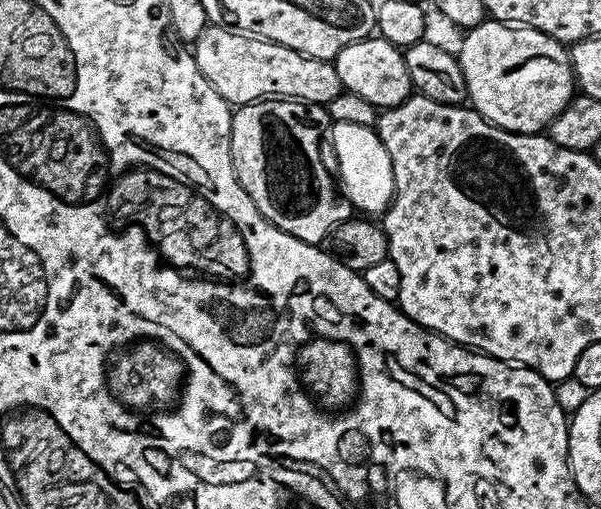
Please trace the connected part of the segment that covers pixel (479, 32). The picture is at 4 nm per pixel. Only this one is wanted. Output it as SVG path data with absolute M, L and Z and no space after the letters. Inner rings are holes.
M487 18L479 26L464 33L465 41L456 58L465 79L468 103L484 120L508 132L541 134L554 118L564 110L575 95L573 66L569 63L569 48L560 40L551 38L534 28L522 28Z

